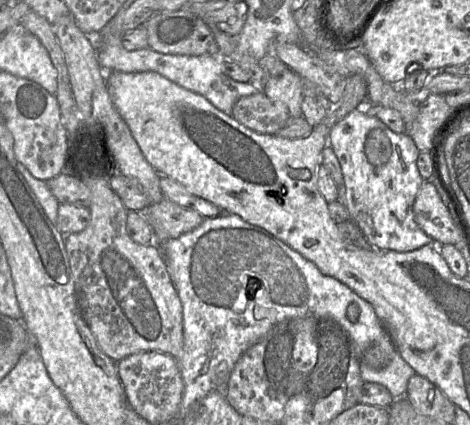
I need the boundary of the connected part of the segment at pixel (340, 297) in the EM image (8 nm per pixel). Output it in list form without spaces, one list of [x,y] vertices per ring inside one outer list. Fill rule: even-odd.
[[[221,213],[218,216],[205,218],[198,227],[180,235],[177,238],[170,238],[166,240],[159,249],[171,281],[177,290],[183,308],[183,353],[181,357],[175,358],[179,365],[181,377],[184,383],[181,408],[187,408],[193,402],[200,400],[212,391],[217,391],[226,397],[229,379],[239,358],[250,346],[260,340],[274,325],[285,320],[313,314],[321,317],[327,317],[336,321],[350,334],[354,340],[360,358],[364,351],[369,346],[373,345],[374,342],[381,336],[383,331],[386,331],[378,319],[373,306],[368,301],[361,298],[352,289],[338,279],[323,274],[314,263],[304,258],[299,252],[273,236],[268,231],[244,221],[237,215]],[[351,303],[356,303],[360,308],[360,316],[357,322],[350,321],[346,315],[347,308]]]

